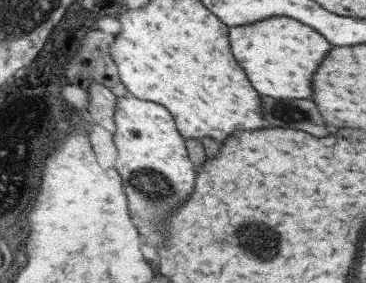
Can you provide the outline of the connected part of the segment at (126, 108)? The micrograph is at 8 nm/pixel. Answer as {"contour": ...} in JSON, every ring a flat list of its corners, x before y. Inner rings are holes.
{"contour":[[133,95,117,97,113,119,116,129,113,139,118,153,116,170,123,177,123,187,131,211,145,221,143,225,139,225,139,231,147,237,147,245,155,249,164,248,168,239,161,233,161,225,149,221,165,219,175,205,183,203,189,193,193,193,195,169,189,159,185,138,166,107]]}

